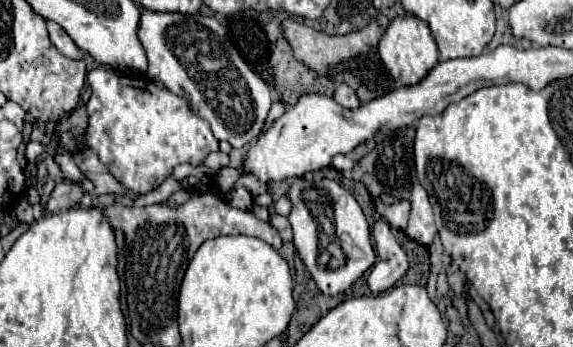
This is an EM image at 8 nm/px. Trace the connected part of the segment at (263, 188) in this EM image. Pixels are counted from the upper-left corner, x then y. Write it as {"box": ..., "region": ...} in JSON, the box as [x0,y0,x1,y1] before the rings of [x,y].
{"box":[233,174,268,196],"region":[[[243,174],[239,177],[238,181],[235,182],[233,189],[238,186],[245,186],[254,196],[267,193],[268,184],[258,181],[254,175]]]}

